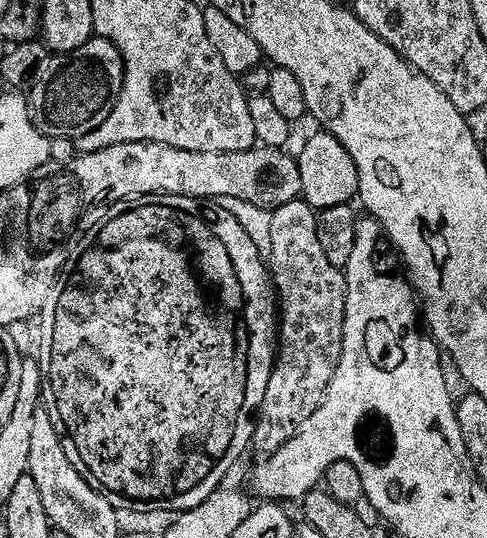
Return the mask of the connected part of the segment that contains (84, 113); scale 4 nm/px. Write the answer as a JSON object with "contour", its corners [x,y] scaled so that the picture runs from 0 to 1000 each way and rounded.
{"contour":[[[191,65],[160,95],[109,104],[90,123],[90,136],[62,167],[57,199],[66,204],[66,227],[88,255],[146,255],[177,251],[218,221],[242,191],[255,160],[255,112],[214,69]]]}

